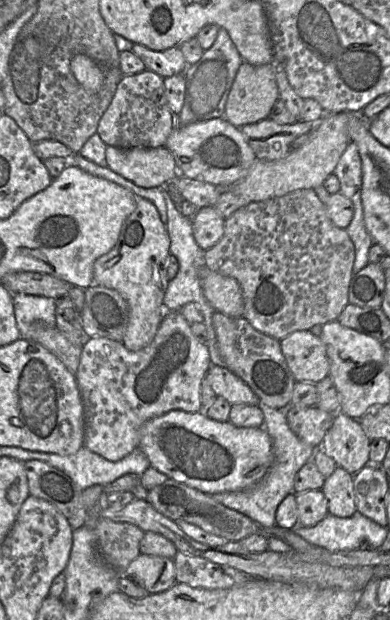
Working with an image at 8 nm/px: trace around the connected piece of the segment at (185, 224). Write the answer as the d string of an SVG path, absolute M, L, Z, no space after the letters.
M132 182L131 189L134 194L152 202L158 210L160 219L166 226L170 238L170 254L173 255L179 263L179 270L175 278L169 281L166 293L163 298L165 311L180 311L187 303L194 303L200 309L203 315L203 323L207 331L206 346L209 351L211 364L224 366L218 347L215 330L212 324L212 316L215 309L206 299L199 278L199 270L204 265L204 250L195 241L193 236L192 218L187 218L176 210L175 204L171 199L165 187L142 188Z

